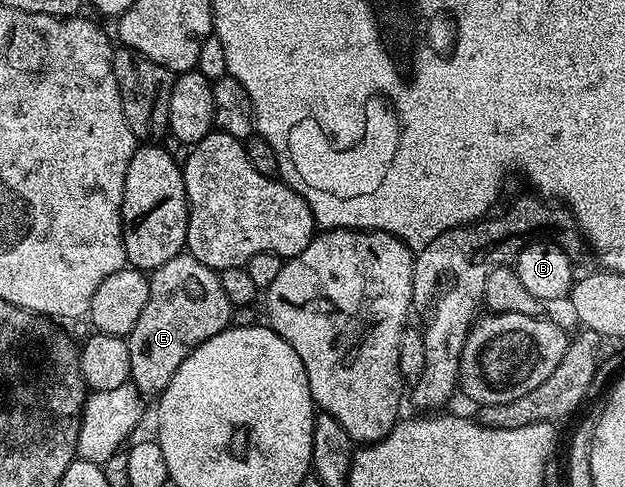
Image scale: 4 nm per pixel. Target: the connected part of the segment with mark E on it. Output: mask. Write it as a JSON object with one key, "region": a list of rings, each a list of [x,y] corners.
{"region":[[[182,254],[171,258],[171,262],[163,262],[163,266],[153,269],[149,276],[149,293],[147,306],[143,306],[143,314],[139,314],[139,322],[135,322],[135,330],[127,337],[131,350],[130,381],[141,391],[142,397],[160,397],[167,390],[175,370],[203,342],[207,342],[215,334],[230,327],[229,320],[235,315],[233,303],[223,294],[220,275],[214,269],[199,262],[194,256]]]}

